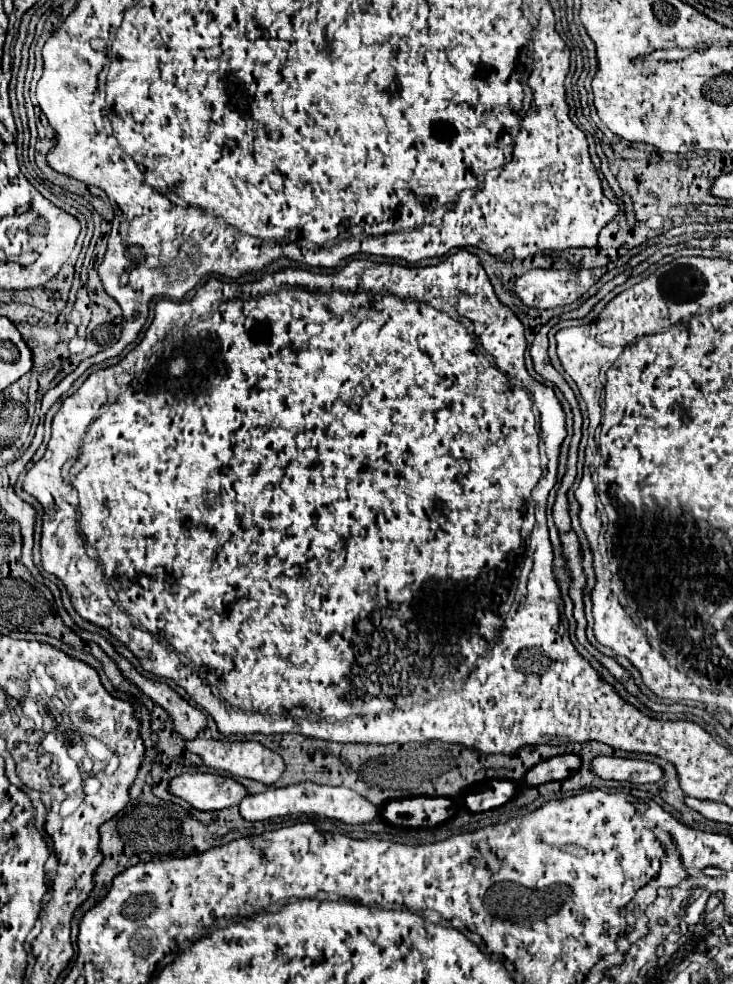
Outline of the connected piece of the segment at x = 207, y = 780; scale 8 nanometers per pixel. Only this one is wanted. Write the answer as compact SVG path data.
M185 773L169 783L169 791L185 799L199 811L219 811L239 805L249 793L231 777L215 773Z

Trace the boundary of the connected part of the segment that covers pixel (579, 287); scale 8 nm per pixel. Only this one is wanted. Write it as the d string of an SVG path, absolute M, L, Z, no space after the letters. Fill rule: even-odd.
M607 267L581 269L579 273L577 271L567 271L567 269L531 269L517 279L515 291L527 307L553 309L557 305L571 305L573 301L577 301L593 285L593 279L599 279L605 273L607 273Z

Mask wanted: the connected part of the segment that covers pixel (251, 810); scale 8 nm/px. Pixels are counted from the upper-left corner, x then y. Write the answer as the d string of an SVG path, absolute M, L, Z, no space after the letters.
M305 781L301 785L289 785L283 789L267 789L265 793L259 793L259 795L249 795L239 805L239 811L247 821L265 821L271 817L293 815L293 813L315 813L315 815L323 815L323 817L329 817L335 821L349 823L349 825L371 823L379 815L377 805L373 805L369 799L365 799L363 795L359 795L347 787L321 787L321 785L313 785L309 781Z

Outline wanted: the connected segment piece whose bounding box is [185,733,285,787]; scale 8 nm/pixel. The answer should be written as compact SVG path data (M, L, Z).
M203 733L201 737L193 739L193 741L187 741L185 743L187 749L191 749L193 753L197 753L203 763L215 771L225 771L233 777L247 777L247 779L255 779L255 781L261 781L265 785L275 785L275 781L283 775L285 771L285 763L281 759L281 755L277 755L275 751L263 747L261 743L253 743L253 741L247 741L247 743L221 743L221 741L215 741L215 739L207 739Z

